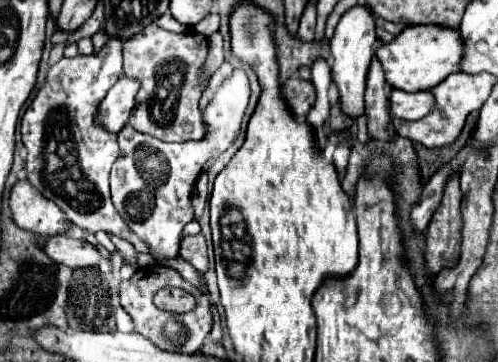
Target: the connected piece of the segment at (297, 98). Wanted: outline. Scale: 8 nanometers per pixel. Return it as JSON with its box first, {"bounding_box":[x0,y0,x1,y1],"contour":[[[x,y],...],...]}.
{"bounding_box":[284,78,316,120],"contour":[[[288,78],[284,82],[284,98],[290,104],[292,112],[296,114],[298,120],[304,120],[306,114],[310,112],[310,108],[316,102],[316,90],[314,84],[310,80],[302,80],[302,78]]]}

